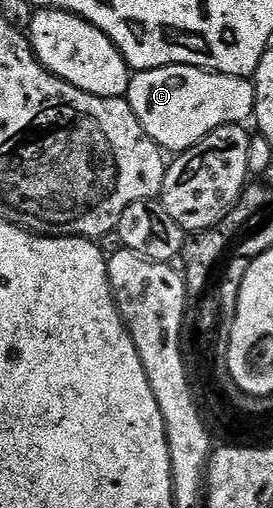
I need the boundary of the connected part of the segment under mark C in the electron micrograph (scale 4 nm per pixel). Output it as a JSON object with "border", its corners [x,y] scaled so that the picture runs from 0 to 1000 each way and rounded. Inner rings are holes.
{"border":[[[626,126],[495,144],[469,159],[462,195],[505,240],[520,240],[520,256],[564,272],[571,285],[604,301],[656,303],[813,248],[919,238],[938,219],[938,169],[890,150]]]}

